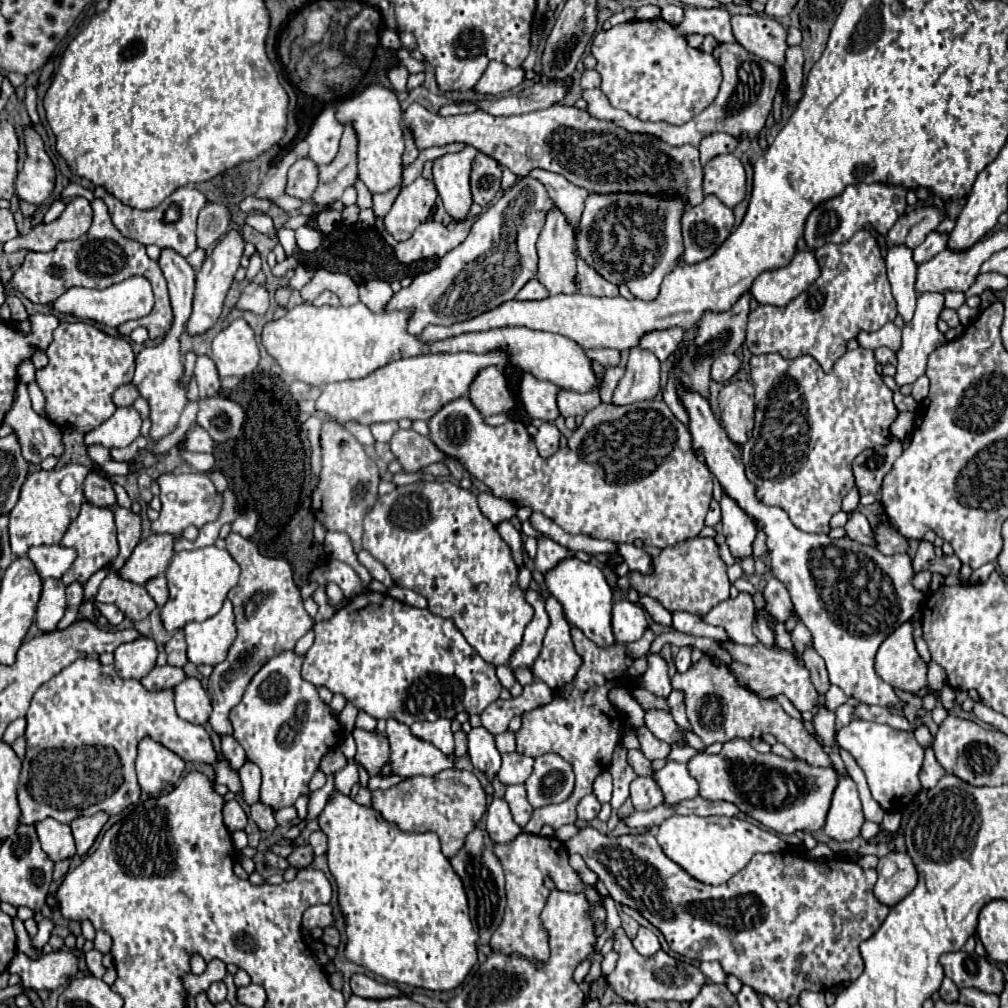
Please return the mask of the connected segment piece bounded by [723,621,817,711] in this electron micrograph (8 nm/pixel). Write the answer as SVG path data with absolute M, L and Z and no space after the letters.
M799 621L795 631L791 633L791 639L795 643L795 651L797 657L791 655L789 651L783 651L779 647L775 649L767 649L761 643L755 647L747 647L747 645L739 645L739 643L727 643L723 645L731 655L733 655L733 665L729 665L729 669L735 673L735 677L749 687L751 691L755 691L759 697L775 697L779 693L785 693L787 699L799 709L799 711L811 711L817 705L817 691L809 679L809 671L805 669L803 661L801 661L801 651L805 645L811 645L811 633L809 629Z

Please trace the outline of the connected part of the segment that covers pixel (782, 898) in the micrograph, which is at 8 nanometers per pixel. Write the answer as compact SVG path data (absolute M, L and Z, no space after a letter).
M585 827L565 845L569 853L579 853L585 859L615 903L639 911L655 925L671 951L693 963L719 961L725 975L735 975L743 985L749 985L759 995L771 997L775 1003L799 997L803 991L827 991L839 983L855 981L863 973L859 945L867 941L889 915L889 907L873 895L877 871L865 871L845 859L813 861L789 851L757 853L751 863L725 885L705 885L665 857L649 831L643 835L609 837L593 827Z

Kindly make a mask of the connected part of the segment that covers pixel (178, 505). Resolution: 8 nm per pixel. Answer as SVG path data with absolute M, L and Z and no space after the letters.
M163 473L159 475L159 487L161 487L161 515L157 521L153 521L153 533L181 533L187 525L195 525L201 529L203 525L217 521L221 507L223 507L223 493L215 489L211 479L205 473L187 473L187 475L175 475L175 473Z

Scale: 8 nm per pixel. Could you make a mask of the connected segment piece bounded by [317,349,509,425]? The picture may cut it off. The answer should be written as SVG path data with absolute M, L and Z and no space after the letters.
M495 349L495 351L489 351L489 353L459 351L459 353L423 353L423 355L417 355L417 357L401 357L401 359L389 361L381 369L375 369L369 377L325 385L321 397L317 399L317 409L333 415L341 423L343 421L357 421L357 423L363 423L363 425L371 425L371 423L381 423L381 421L399 421L403 417L427 421L445 403L467 395L469 385L475 381L477 373L481 373L481 369L485 369L489 365L505 367L507 363L509 363L509 353L503 351L503 349Z

